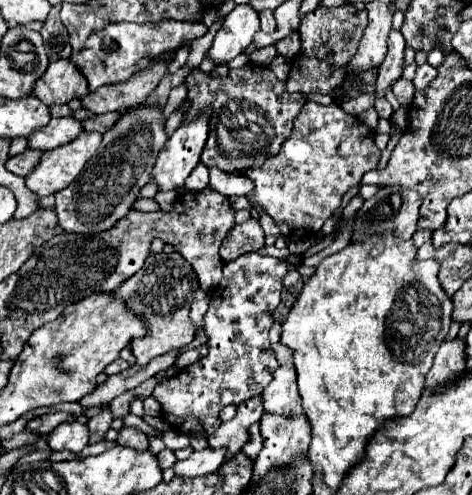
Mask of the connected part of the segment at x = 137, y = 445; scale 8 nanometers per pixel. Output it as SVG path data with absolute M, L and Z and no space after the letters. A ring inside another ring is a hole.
M123 426L119 430L119 436L115 440L119 446L127 446L127 448L133 448L133 450L145 450L149 446L147 442L147 436L137 430L137 428L129 428L129 426Z

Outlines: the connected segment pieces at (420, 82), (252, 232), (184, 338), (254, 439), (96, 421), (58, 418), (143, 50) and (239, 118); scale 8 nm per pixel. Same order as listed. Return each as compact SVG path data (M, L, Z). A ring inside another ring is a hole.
M425 62L423 66L417 68L415 78L413 78L413 84L415 84L417 90L423 90L423 88L429 86L429 82L431 82L435 76L437 76L437 68L433 68L429 62Z
M249 218L247 222L235 224L233 230L229 230L221 246L221 258L223 262L231 262L245 252L257 252L263 246L265 246L265 234L261 230L261 224Z
M161 252L149 254L143 268L115 290L115 296L127 298L127 306L147 326L147 336L131 342L131 350L139 366L145 366L149 360L169 350L185 348L195 338L195 324L189 318L189 306L197 288L197 276L193 268L189 268L189 262L185 262L185 258L181 258L177 252L169 256Z
M253 424L249 428L249 440L245 442L245 446L241 450L247 452L251 458L257 458L261 448L263 448L263 442L261 442L261 434L259 434L259 424Z
M101 404L99 414L95 414L93 418L89 418L89 422L87 422L89 432L91 432L89 444L95 444L95 442L103 440L105 432L111 428L111 422L113 422L113 414L109 410L109 404Z
M49 412L49 414L45 414L45 416L33 418L33 420L27 424L27 430L39 432L39 434L49 434L55 426L59 426L59 424L65 422L65 420L73 420L73 416L67 414L67 412Z
M161 20L157 24L109 24L103 30L93 32L81 52L73 52L69 60L81 70L85 76L89 90L97 90L105 84L125 82L129 76L133 76L137 70L145 68L151 58L155 58L161 52L181 48L183 44L203 36L207 32L203 22L179 22L179 20Z
M247 64L239 70L231 70L231 74L227 78L211 78L209 74L201 72L201 70L191 70L191 74L185 80L189 92L187 92L187 100L191 102L191 110L185 118L185 122L189 122L191 118L195 118L195 114L199 112L199 108L203 106L211 106L211 124L209 124L209 140L207 146L203 150L201 162L211 168L221 168L221 170L247 170L249 166L259 166L261 162L265 162L265 158L271 158L273 154L277 154L277 150L281 148L281 142L285 142L285 138L289 138L291 128L293 128L293 116L297 116L297 110L301 110L301 106L305 104L305 96L303 94L289 94L285 90L285 82L277 80L277 76L267 68L267 66L259 66L259 64Z

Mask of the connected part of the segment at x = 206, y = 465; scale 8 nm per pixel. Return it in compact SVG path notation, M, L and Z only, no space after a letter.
M205 448L199 452L193 452L187 460L179 460L173 468L177 476L201 476L217 472L219 466L225 460L225 448Z

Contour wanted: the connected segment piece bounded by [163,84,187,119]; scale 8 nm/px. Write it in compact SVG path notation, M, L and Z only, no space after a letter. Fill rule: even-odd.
M181 84L170 92L167 104L163 108L163 116L165 116L165 119L167 119L177 109L177 107L180 106L186 97L186 91L186 86Z

